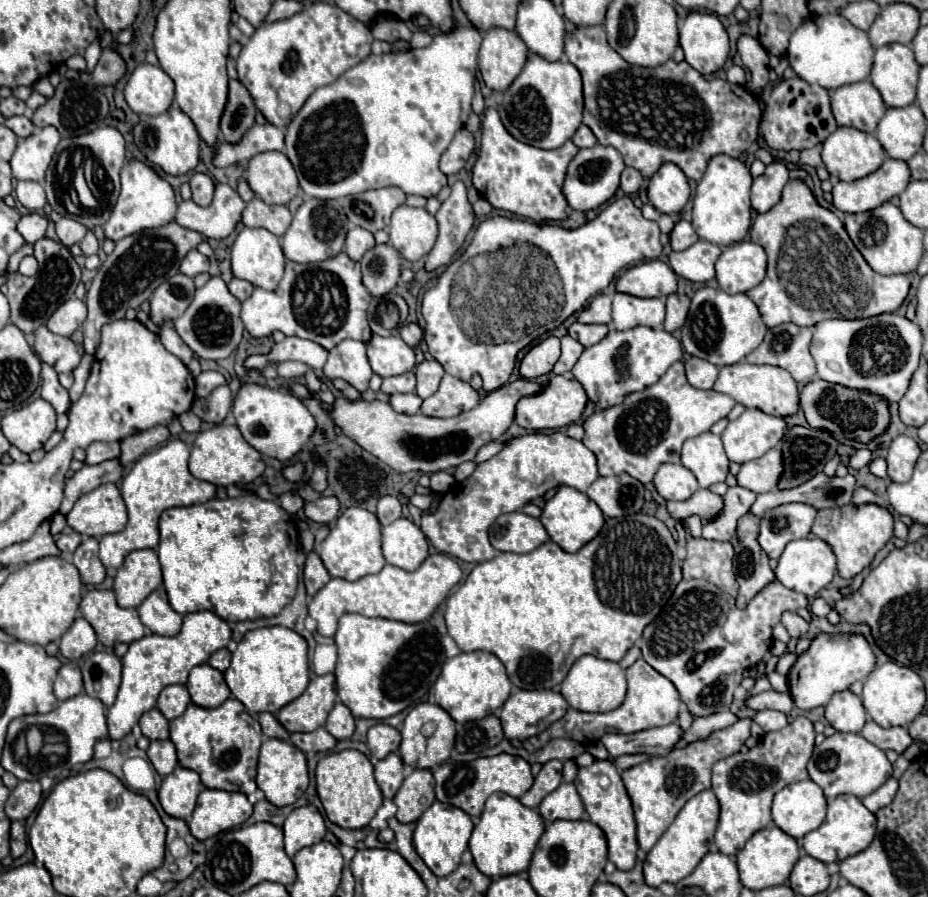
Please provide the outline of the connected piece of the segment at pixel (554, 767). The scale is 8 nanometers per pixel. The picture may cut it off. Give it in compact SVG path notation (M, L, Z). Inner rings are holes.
M550 760L542 766L540 774L534 778L532 788L520 798L520 802L528 808L538 808L542 798L548 796L552 790L556 790L560 782L562 782L562 762Z

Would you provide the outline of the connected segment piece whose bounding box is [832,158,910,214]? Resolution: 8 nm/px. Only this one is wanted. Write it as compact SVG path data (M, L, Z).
M888 158L876 172L854 180L834 182L832 206L844 214L860 214L878 208L892 196L898 196L910 182L906 162Z

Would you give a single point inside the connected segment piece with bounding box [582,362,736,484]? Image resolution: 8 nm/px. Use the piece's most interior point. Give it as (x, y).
(648, 429)

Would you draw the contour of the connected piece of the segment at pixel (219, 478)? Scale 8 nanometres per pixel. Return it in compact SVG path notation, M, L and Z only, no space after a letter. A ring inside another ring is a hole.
M218 424L198 432L190 452L190 472L194 478L210 482L214 486L246 486L264 472L262 454L256 452L240 434L236 426Z

